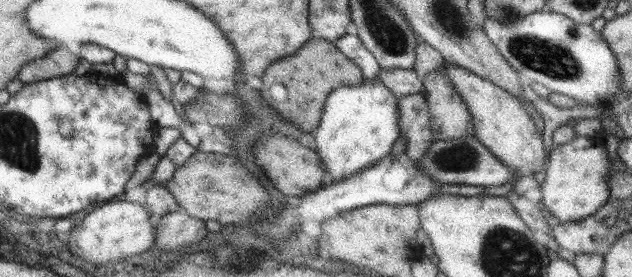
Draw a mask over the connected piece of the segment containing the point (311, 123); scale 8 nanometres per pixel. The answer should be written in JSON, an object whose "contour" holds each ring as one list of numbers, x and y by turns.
{"contour":[[313,38,303,43,293,55,271,62,260,79,267,87,273,83,285,85,287,99,281,103,275,103,275,101,271,103,269,100,268,105,281,119,292,123,299,131,305,133,315,129,324,101,332,89,361,84,363,81,361,70,349,61,332,42]]}

